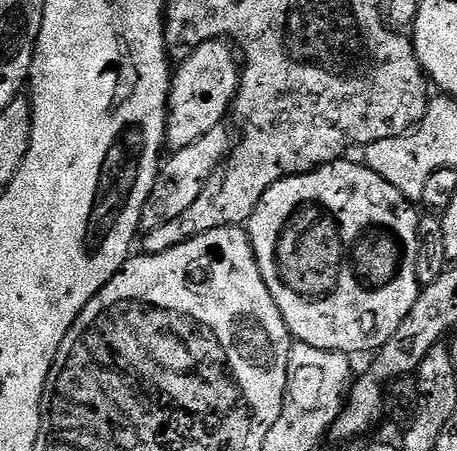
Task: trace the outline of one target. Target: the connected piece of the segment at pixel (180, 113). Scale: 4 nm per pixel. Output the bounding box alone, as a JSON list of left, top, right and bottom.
[165,40,241,152]

